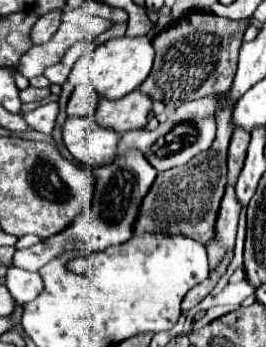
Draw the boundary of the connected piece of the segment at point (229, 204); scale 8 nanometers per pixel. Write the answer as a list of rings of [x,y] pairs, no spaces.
[[[227,186],[217,214],[217,222],[215,222],[215,236],[205,244],[207,256],[209,256],[209,270],[217,268],[221,264],[221,258],[225,258],[225,254],[235,248],[239,210],[241,206],[235,198],[233,186]]]

